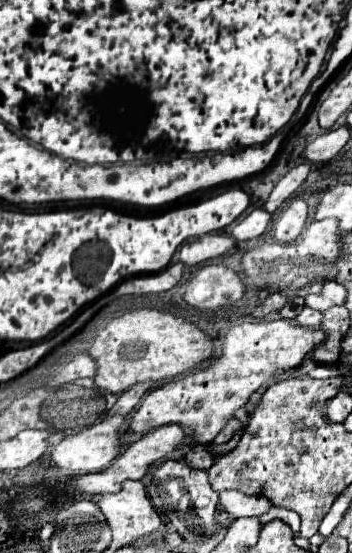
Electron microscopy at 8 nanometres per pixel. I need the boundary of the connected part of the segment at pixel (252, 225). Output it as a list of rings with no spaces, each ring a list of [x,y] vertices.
[[[253,209],[245,219],[241,219],[235,227],[233,227],[233,237],[237,241],[247,241],[247,239],[255,239],[259,235],[263,235],[263,231],[267,229],[271,221],[271,213],[267,213],[265,209]]]

